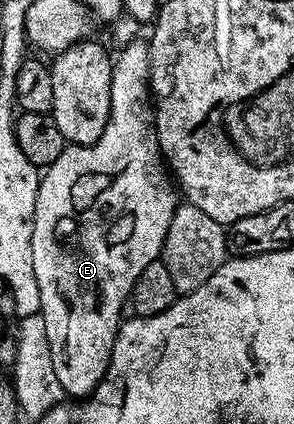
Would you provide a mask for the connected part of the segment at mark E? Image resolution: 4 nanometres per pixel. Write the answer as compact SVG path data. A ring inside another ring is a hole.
M132 40L115 57L112 65L112 81L110 82L110 118L106 122L106 130L102 130L102 138L93 144L68 144L58 154L53 164L43 169L38 186L38 198L34 202L34 230L32 231L32 257L34 258L34 278L38 278L38 290L41 291L41 306L39 313L46 322L47 341L53 358L54 371L58 374L58 381L62 384L65 397L87 398L104 380L108 363L114 350L116 335L126 312L126 305L132 295L134 282L138 282L138 274L150 266L150 262L161 259L163 244L166 242L167 232L170 230L171 219L174 218L178 207L178 192L170 179L169 169L166 167L164 155L160 152L160 143L156 133L156 118L154 115L154 101L150 91L150 54L149 45L140 40Z

